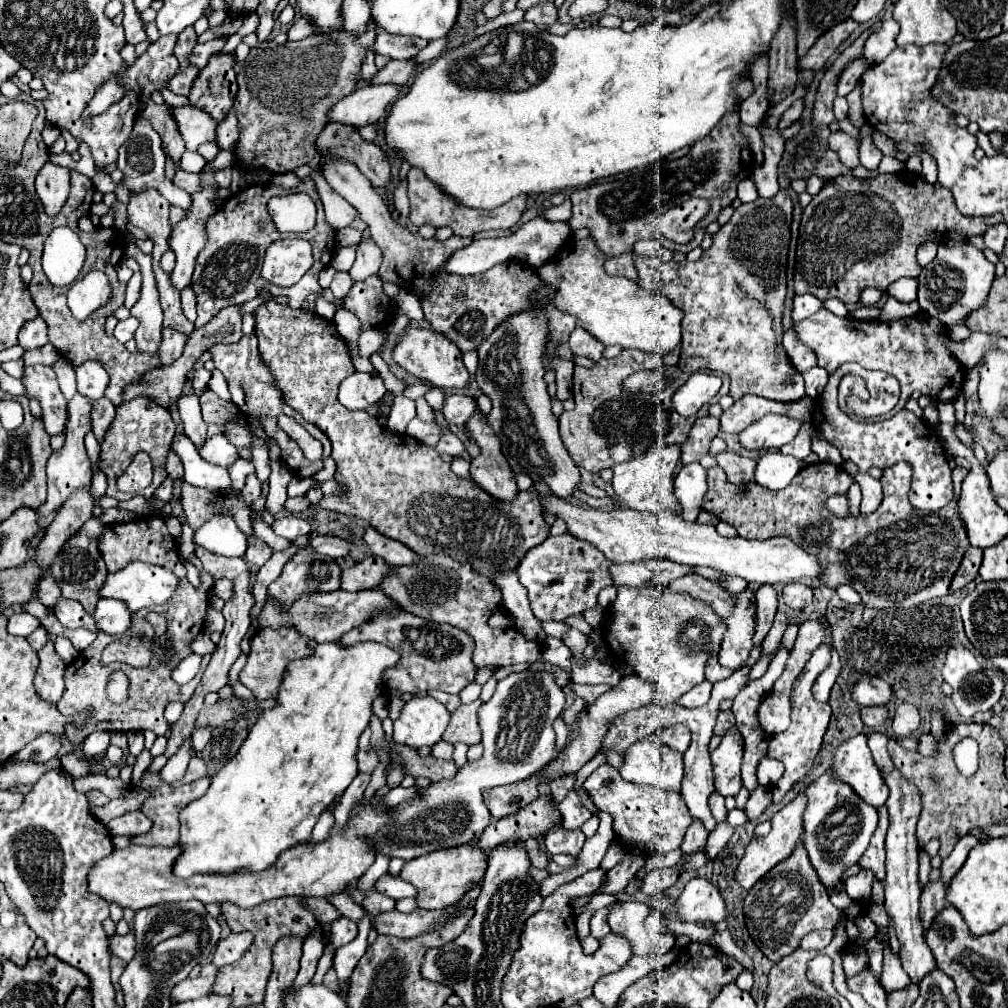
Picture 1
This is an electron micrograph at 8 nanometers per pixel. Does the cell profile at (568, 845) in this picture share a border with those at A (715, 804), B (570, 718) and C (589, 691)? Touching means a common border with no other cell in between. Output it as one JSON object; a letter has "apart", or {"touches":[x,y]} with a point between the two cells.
{"A":"apart","B":"apart","C":"apart"}

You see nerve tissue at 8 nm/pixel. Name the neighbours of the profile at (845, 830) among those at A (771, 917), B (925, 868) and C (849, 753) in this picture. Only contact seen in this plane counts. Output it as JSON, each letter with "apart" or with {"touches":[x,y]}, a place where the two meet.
{"A":{"touches":[814,867]},"B":"apart","C":{"touches":[853,789]}}

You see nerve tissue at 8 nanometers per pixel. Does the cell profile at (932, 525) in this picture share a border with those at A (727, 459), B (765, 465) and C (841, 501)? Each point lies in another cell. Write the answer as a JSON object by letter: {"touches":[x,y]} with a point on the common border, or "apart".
{"A":{"touches":[731,481]},"B":{"touches":[778,489]},"C":{"touches":[830,512]}}

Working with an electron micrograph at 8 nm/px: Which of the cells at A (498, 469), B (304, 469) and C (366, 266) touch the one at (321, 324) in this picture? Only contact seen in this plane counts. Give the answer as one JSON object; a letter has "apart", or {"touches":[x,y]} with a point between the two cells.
{"A":{"touches":[492,494]},"B":{"touches":[284,396]},"C":"apart"}

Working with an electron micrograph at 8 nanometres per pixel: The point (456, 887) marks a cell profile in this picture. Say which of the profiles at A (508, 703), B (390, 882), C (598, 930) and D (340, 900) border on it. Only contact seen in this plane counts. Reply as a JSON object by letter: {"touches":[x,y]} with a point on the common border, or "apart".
{"A":{"touches":[440,848]},"B":{"touches":[411,884]},"C":"apart","D":"apart"}

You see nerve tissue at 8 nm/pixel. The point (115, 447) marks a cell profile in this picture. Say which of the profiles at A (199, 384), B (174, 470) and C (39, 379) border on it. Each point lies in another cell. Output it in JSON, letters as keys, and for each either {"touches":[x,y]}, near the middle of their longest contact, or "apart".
{"A":"apart","B":{"touches":[165,464]},"C":"apart"}

